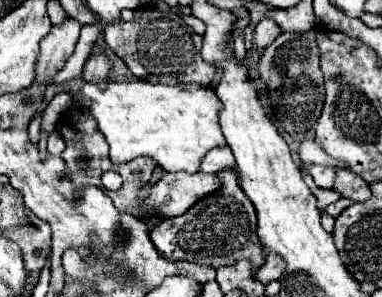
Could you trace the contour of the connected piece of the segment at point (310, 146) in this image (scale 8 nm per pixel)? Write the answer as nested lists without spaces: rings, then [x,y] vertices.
[[[303,139],[303,141],[301,141],[299,155],[301,155],[301,161],[303,161],[303,163],[327,163],[327,165],[345,167],[345,163],[327,157],[327,155],[323,153],[323,149],[321,149],[315,141],[309,141],[309,139]]]

